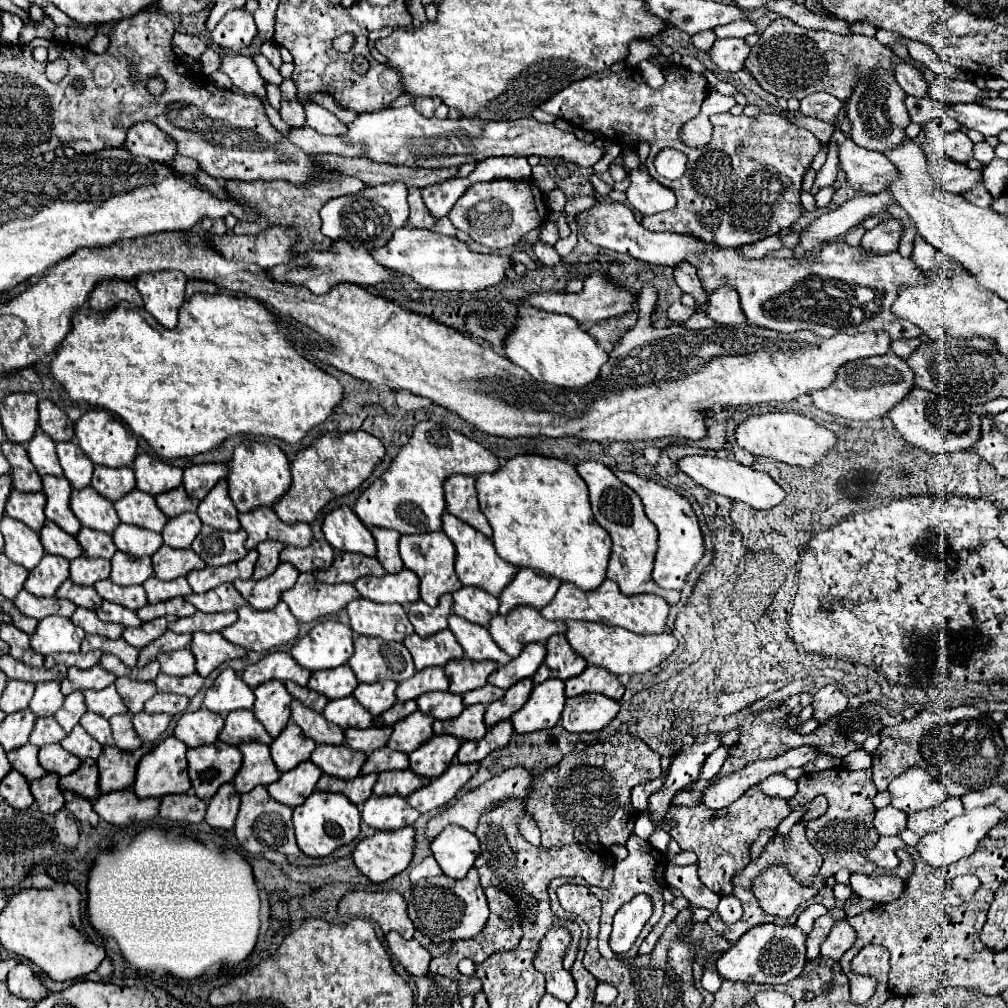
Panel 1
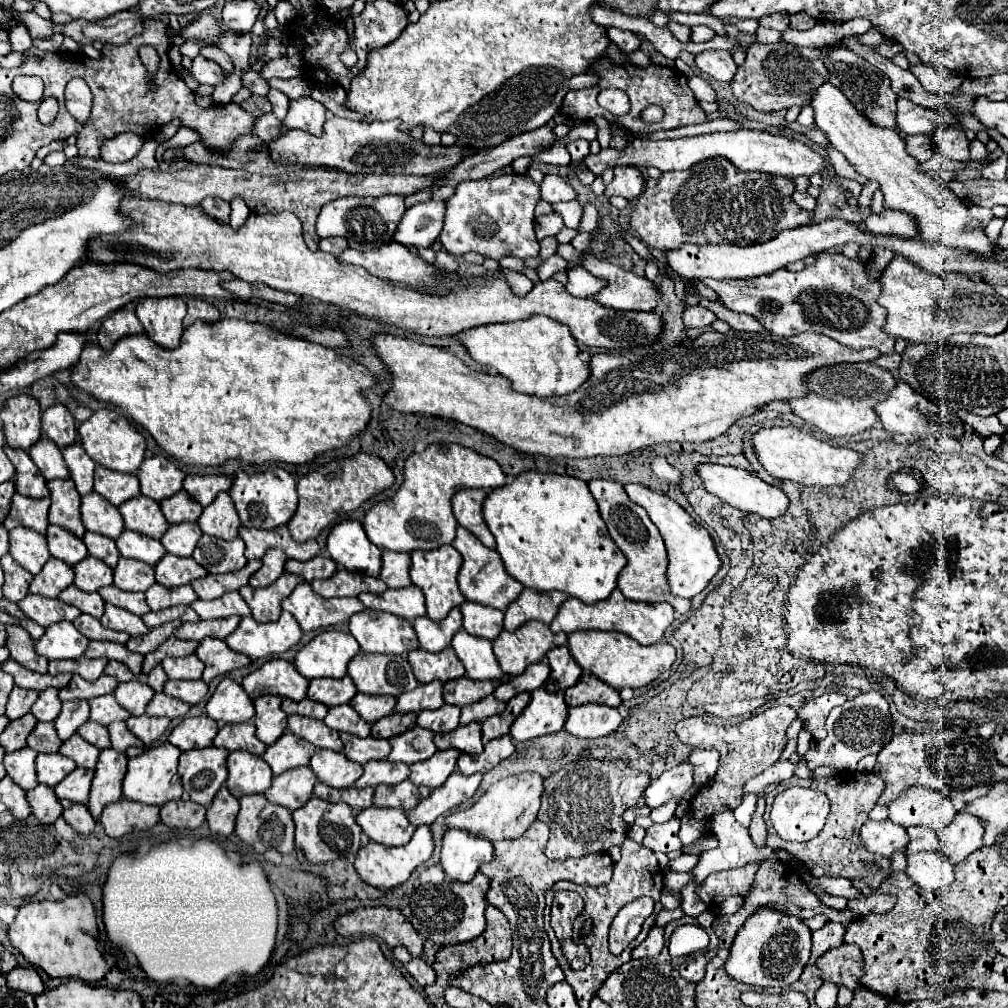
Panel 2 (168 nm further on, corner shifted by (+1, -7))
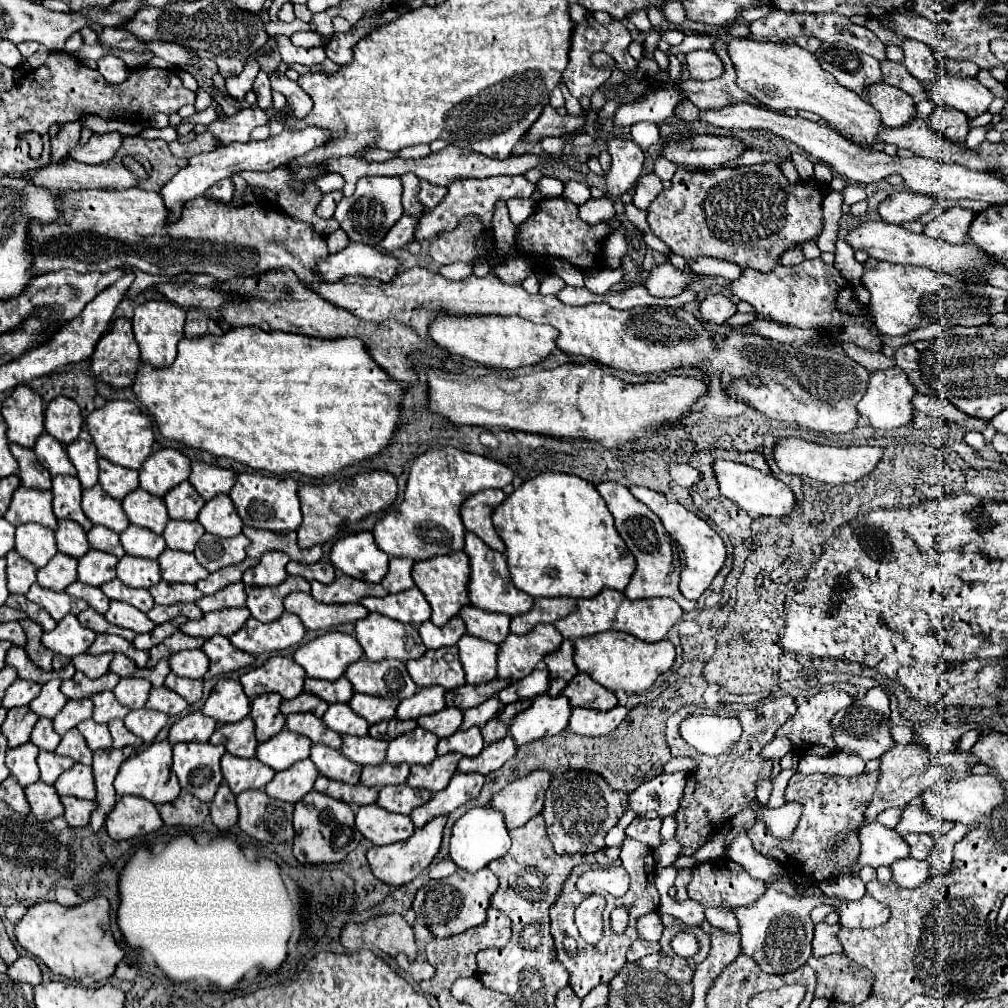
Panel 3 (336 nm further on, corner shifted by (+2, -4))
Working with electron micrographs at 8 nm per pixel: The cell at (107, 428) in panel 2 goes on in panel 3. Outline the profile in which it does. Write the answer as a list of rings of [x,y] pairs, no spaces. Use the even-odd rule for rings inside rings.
[[[108,401],[104,407],[94,409],[86,417],[88,433],[92,435],[92,441],[98,449],[100,457],[106,457],[108,461],[128,467],[128,469],[140,469],[142,463],[152,453],[154,445],[154,431],[150,425],[150,419],[138,409],[136,403],[130,401]]]

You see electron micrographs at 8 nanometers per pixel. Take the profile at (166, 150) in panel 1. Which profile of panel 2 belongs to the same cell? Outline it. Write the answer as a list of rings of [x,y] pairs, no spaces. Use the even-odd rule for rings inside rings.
[[[117,134],[111,142],[103,142],[103,150],[99,154],[105,162],[127,162],[131,160],[143,146],[143,138],[137,134]]]

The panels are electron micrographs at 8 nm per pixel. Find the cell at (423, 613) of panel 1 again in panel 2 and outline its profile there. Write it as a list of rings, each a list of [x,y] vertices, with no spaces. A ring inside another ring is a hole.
[[[459,608],[451,610],[449,616],[441,622],[433,622],[429,618],[417,618],[413,628],[417,632],[419,644],[427,652],[441,652],[451,644],[451,638],[457,630],[461,630],[461,612]]]

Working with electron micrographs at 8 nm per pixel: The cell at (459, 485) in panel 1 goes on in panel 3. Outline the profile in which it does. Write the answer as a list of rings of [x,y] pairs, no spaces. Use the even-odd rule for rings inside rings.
[[[484,489],[484,491],[470,495],[462,503],[462,509],[460,509],[466,531],[472,531],[484,543],[488,543],[488,547],[492,547],[500,553],[504,553],[504,543],[500,541],[500,537],[496,535],[496,531],[492,527],[492,509],[498,503],[502,503],[504,497],[506,495],[502,489]]]

